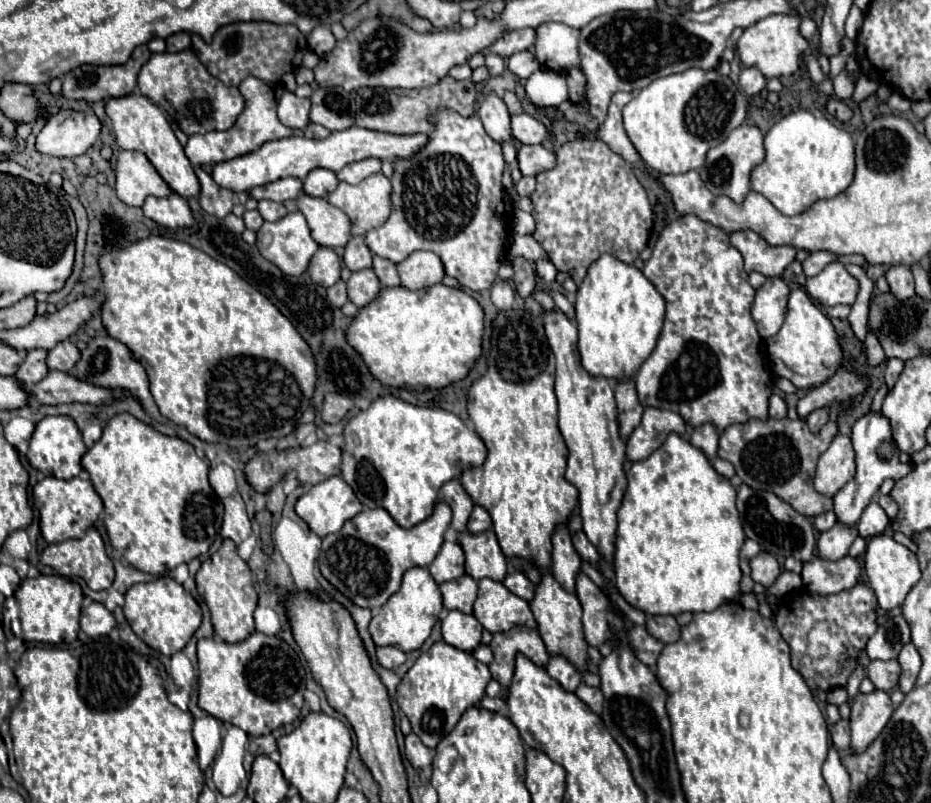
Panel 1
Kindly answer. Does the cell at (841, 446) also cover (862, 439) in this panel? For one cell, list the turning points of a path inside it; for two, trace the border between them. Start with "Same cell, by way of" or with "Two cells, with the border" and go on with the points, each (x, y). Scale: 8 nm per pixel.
Two cells, with the border (833, 497), (856, 474), (855, 451), (853, 450), (848, 433)

